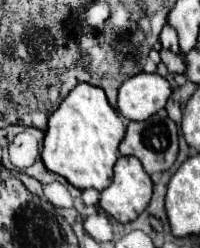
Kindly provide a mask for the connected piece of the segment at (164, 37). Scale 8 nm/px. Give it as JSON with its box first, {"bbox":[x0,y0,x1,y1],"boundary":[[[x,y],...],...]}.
{"bbox":[160,26,180,54],"boundary":[[[166,26],[166,28],[160,32],[160,44],[162,44],[164,48],[168,48],[170,52],[174,52],[174,54],[180,52],[180,48],[178,48],[178,36],[176,36],[176,32],[172,30],[172,26]]]}

